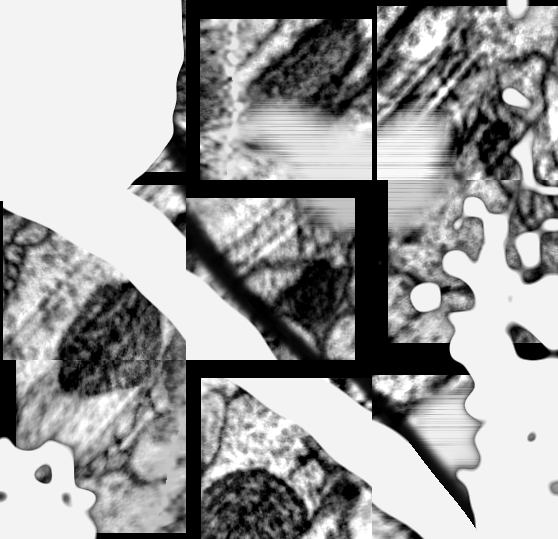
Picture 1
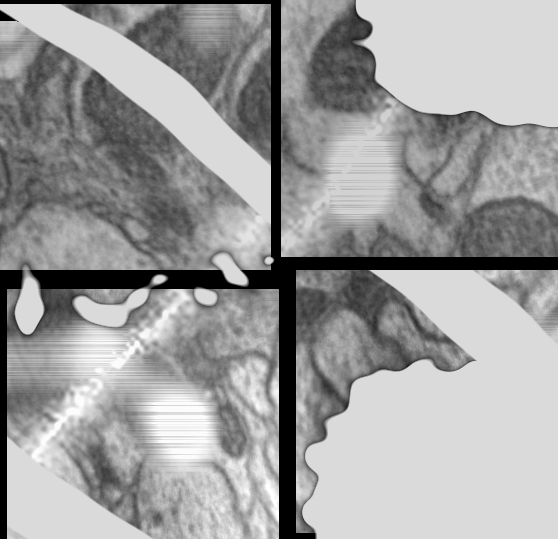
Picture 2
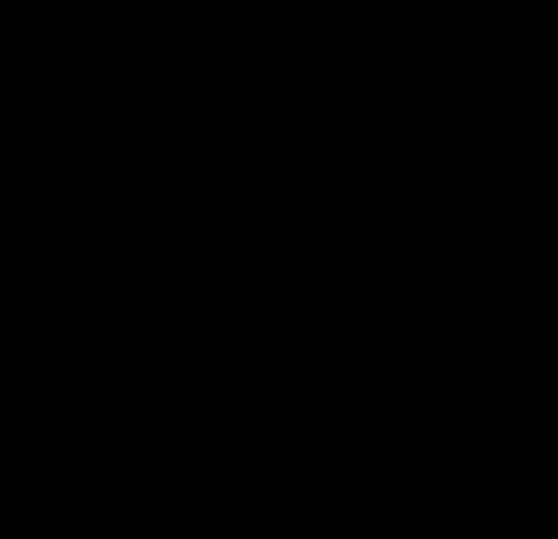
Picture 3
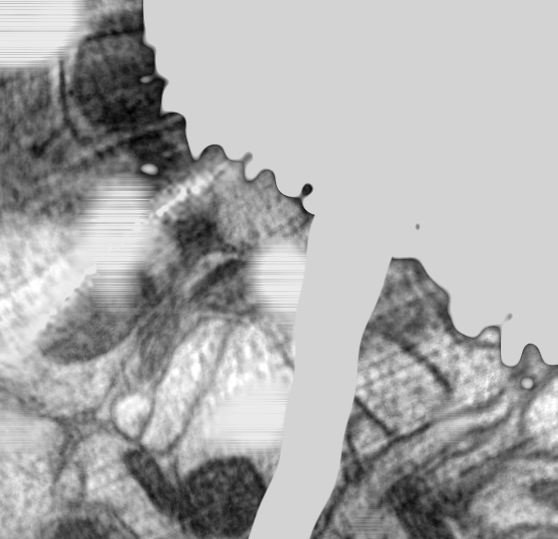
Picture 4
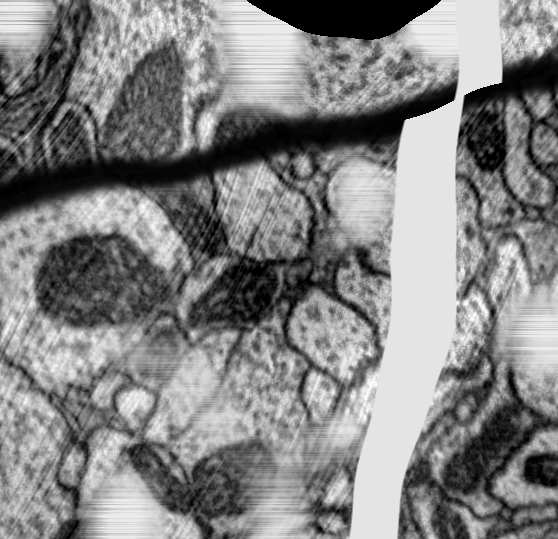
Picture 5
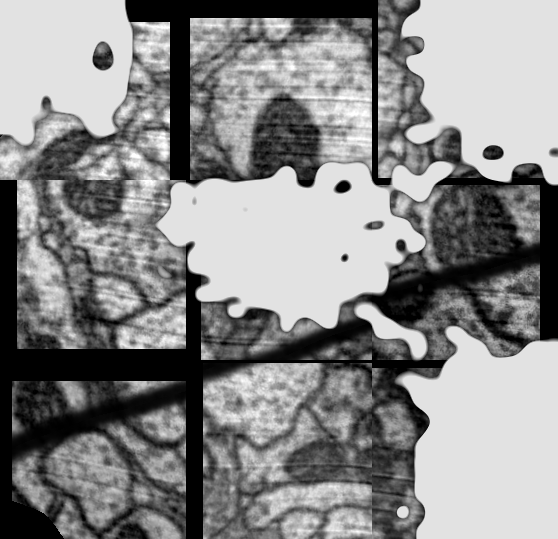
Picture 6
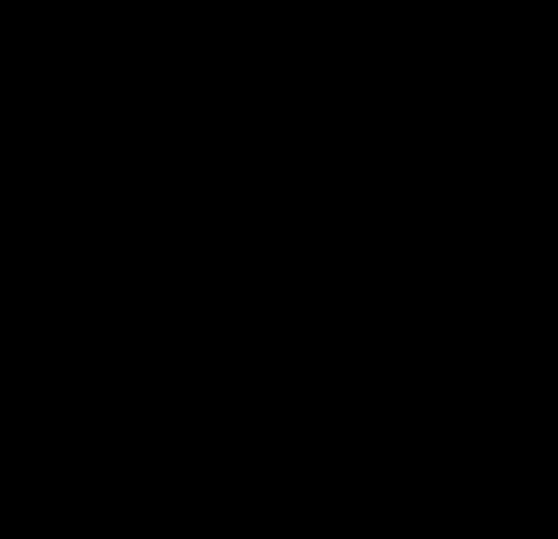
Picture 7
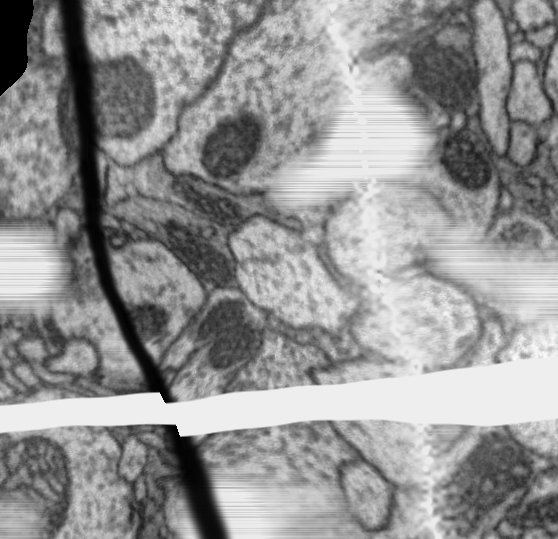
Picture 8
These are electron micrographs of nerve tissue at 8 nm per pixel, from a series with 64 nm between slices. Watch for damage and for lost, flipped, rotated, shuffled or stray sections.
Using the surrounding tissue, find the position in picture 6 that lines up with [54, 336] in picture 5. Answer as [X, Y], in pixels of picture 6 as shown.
[249, 87]

